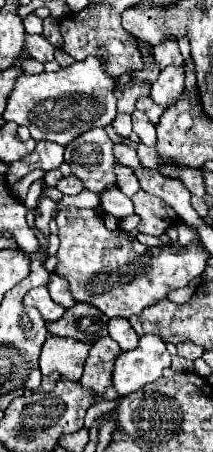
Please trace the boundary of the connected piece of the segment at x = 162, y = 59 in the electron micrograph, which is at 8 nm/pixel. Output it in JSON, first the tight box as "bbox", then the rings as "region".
{"bbox":[154,38,184,68],"region":[[[168,38],[168,42],[162,42],[160,46],[154,46],[154,56],[160,68],[166,68],[170,64],[174,66],[182,66],[184,58],[178,50],[178,40],[176,38]]]}

